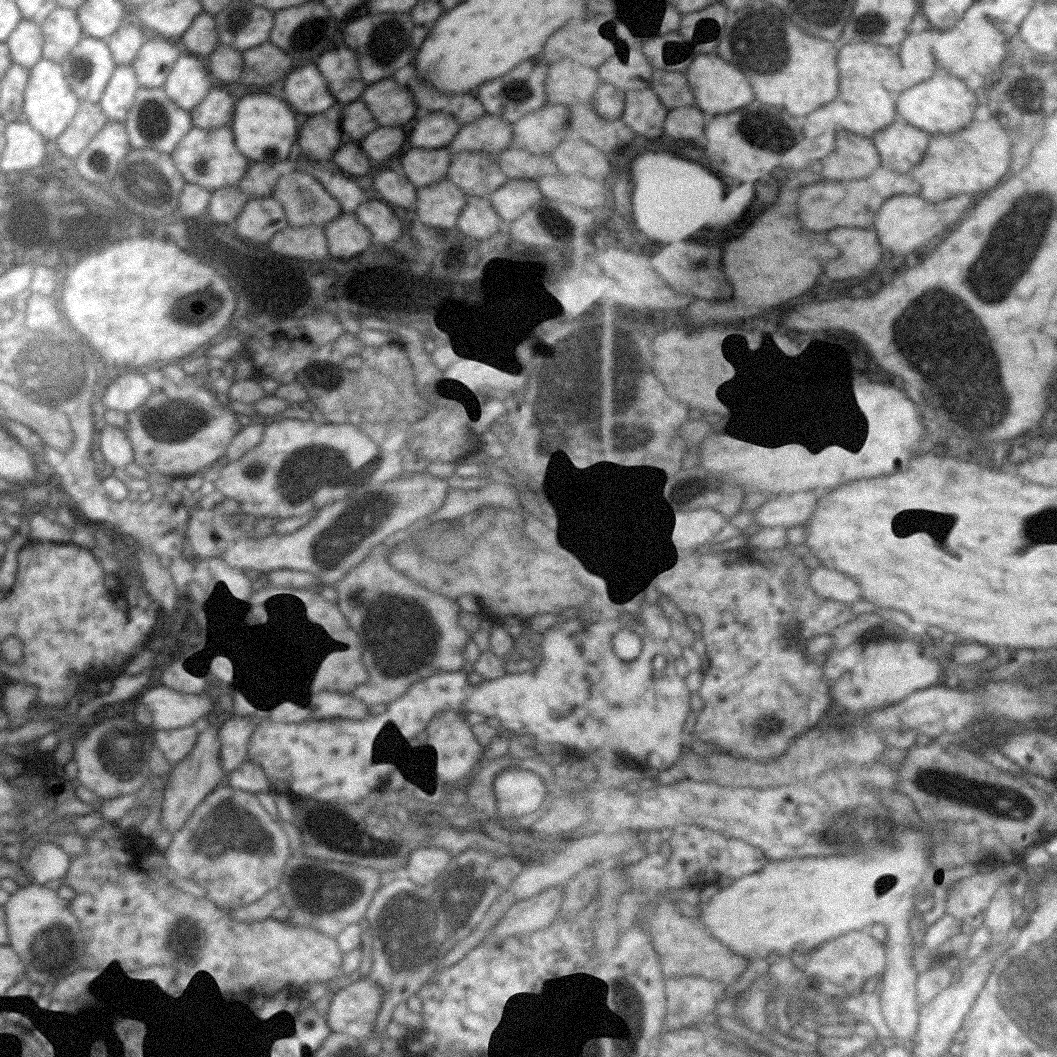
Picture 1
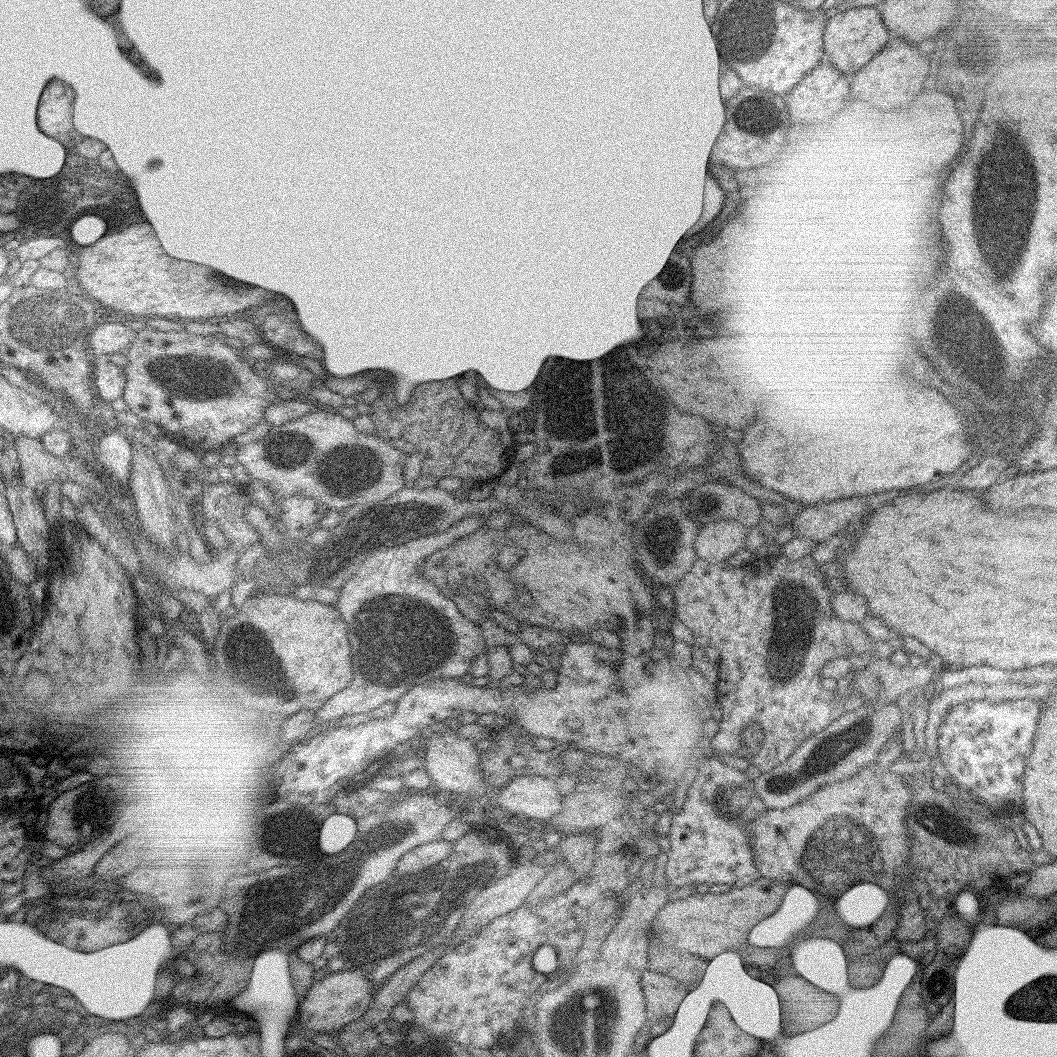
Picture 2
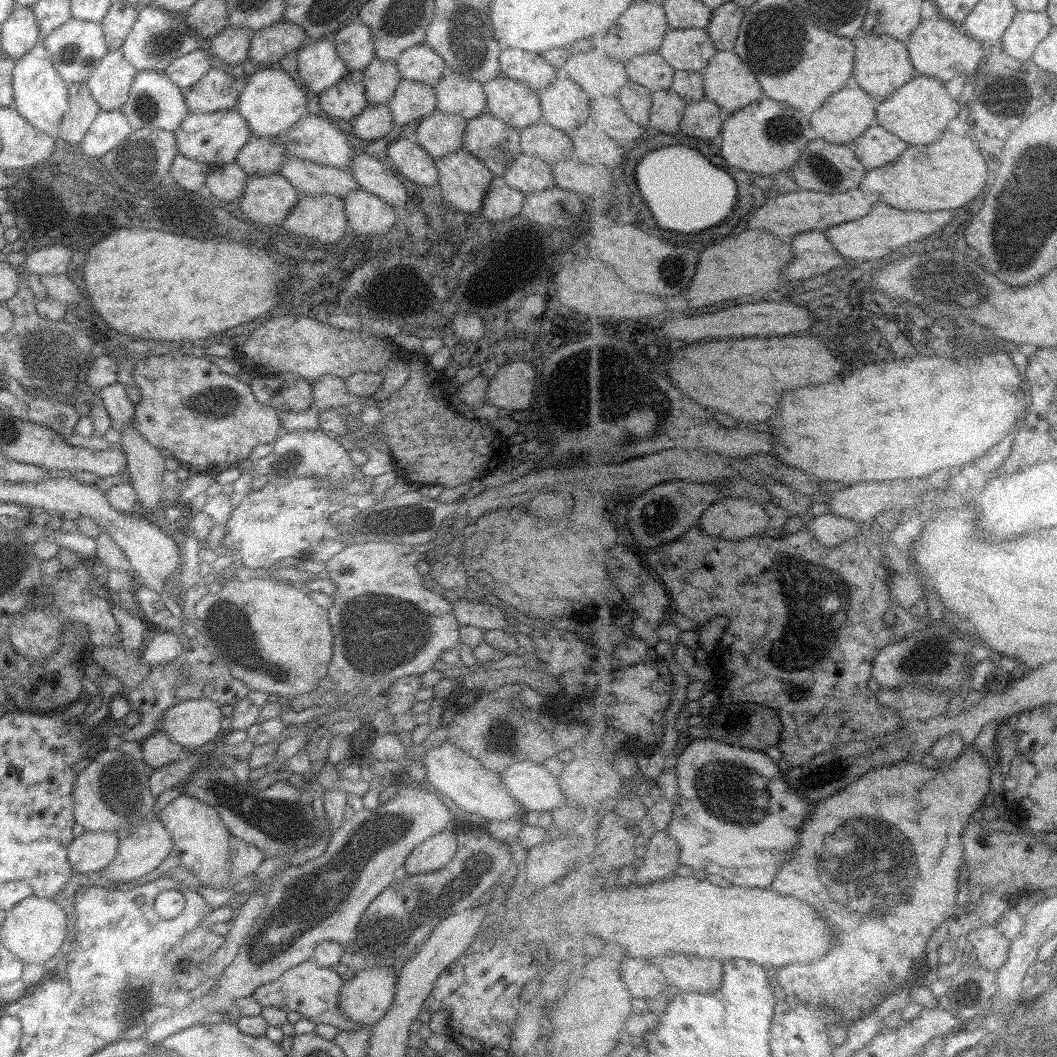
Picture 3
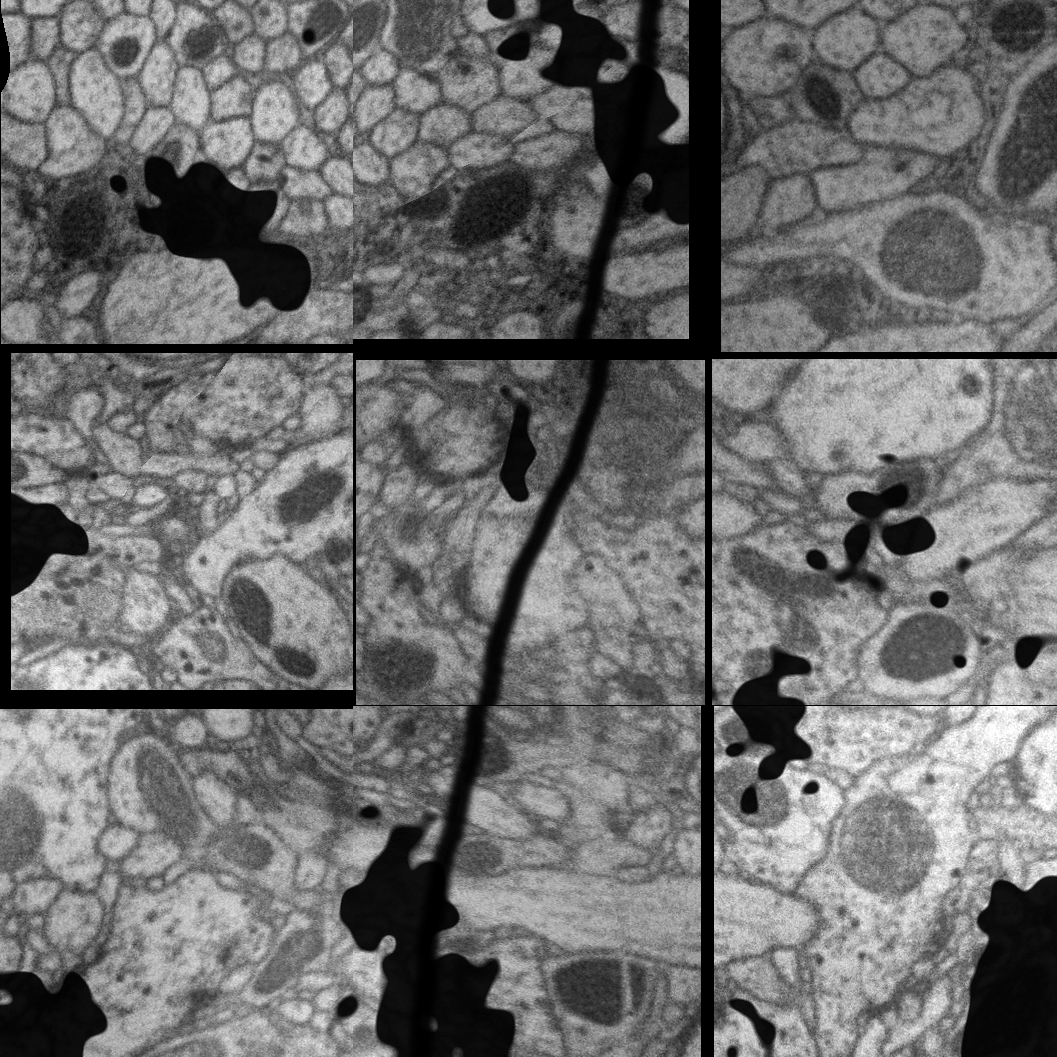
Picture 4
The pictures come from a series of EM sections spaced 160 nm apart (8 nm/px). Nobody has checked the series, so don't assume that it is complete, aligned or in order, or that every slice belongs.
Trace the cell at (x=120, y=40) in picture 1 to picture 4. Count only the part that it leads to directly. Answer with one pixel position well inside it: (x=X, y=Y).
(x=163, y=10)

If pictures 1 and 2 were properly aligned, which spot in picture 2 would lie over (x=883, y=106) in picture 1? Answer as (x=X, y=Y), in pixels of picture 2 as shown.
(x=839, y=98)

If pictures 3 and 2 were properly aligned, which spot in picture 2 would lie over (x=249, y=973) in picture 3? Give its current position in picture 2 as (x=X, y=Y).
(x=215, y=979)

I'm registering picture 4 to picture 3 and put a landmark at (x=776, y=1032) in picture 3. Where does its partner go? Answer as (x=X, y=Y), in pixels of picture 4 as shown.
(x=813, y=1021)

